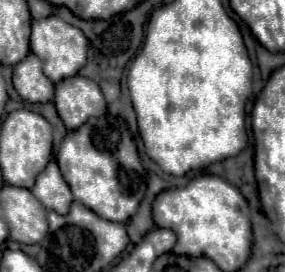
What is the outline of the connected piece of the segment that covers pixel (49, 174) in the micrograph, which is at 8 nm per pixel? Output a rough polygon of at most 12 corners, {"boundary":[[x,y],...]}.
{"boundary":[[54,160],[32,194],[48,210],[68,214],[72,194]]}

